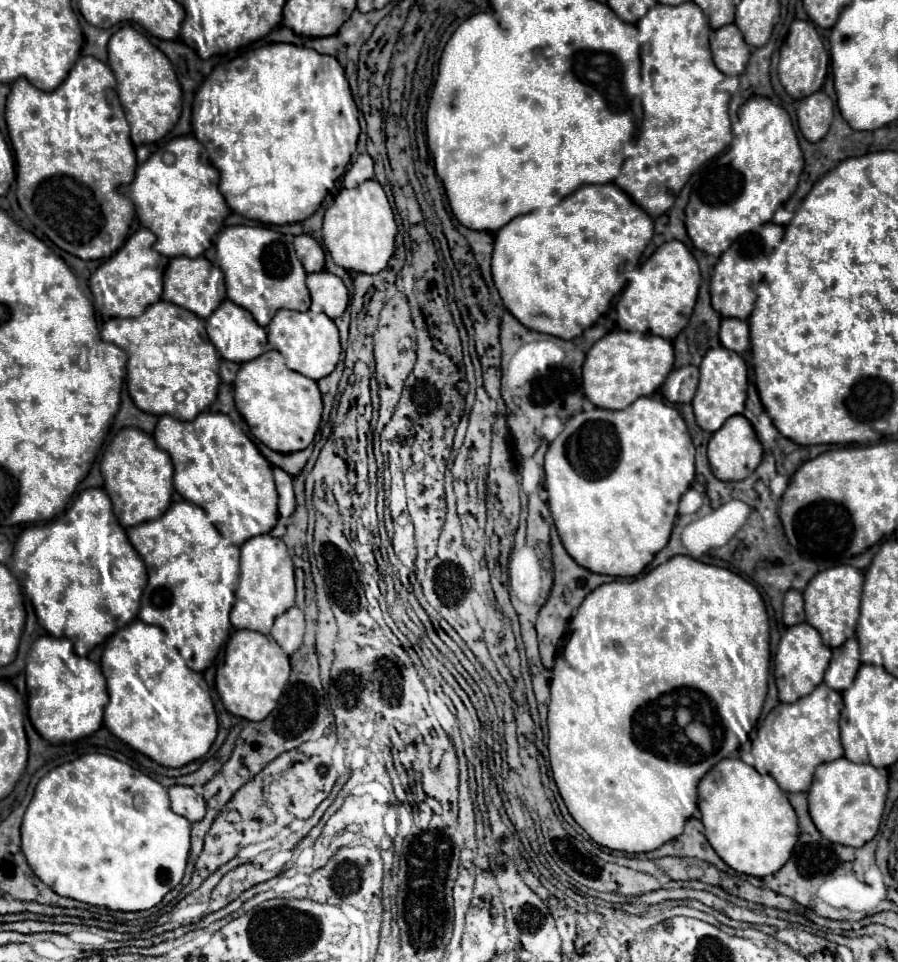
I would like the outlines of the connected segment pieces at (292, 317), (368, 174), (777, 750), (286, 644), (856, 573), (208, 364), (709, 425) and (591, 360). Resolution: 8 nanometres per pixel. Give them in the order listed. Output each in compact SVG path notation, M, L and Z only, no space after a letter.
M278 310L274 320L268 324L268 342L276 348L284 358L290 370L296 370L312 380L320 380L328 376L336 362L340 360L340 336L336 324L326 314L314 312L292 312L292 310Z
M360 154L348 168L344 176L344 186L346 188L356 188L358 184L372 180L374 178L374 162L368 154Z
M818 684L812 694L794 704L780 702L757 728L752 741L754 768L760 774L770 774L784 792L808 792L816 766L844 754L840 744L840 710L840 692L826 688L826 684Z
M292 606L288 612L278 616L278 620L274 620L272 638L286 654L294 654L300 648L302 636L304 636L304 612L300 608Z
M848 564L822 570L808 582L804 590L806 622L820 632L828 648L838 648L840 644L844 644L848 638L854 636L854 628L860 616L862 584L864 584L864 572Z
M156 302L138 318L112 318L102 328L102 340L120 346L128 354L128 392L134 404L150 414L174 416L178 420L194 420L198 414L210 408L218 394L220 386L220 356L216 354L214 344L210 344L204 328L204 320L194 316L192 312L170 304L170 302Z
M722 346L708 350L700 364L700 384L698 384L698 392L692 400L696 424L702 430L716 432L730 416L742 414L744 402L746 402L746 386L748 386L746 364L736 352L730 352Z
M626 330L610 332L604 338L600 338L586 354L582 366L584 394L598 408L622 410L634 400L638 400L638 396L654 394L672 370L672 364L674 350L670 340Z

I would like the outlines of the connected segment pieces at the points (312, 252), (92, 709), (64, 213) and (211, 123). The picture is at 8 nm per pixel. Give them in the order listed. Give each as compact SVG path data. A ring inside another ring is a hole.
M308 234L296 236L294 248L298 248L298 258L304 264L306 272L324 270L324 250L320 248L320 244L312 236L308 236Z
M40 636L34 640L26 658L26 686L28 686L28 716L44 740L55 745L62 742L74 742L74 740L94 734L102 726L104 706L108 704L106 680L96 662L88 658L80 658L72 650L70 640L58 640L54 636Z
M82 56L72 66L66 80L52 92L42 92L26 78L18 78L12 84L5 110L9 143L16 164L17 199L30 222L58 248L82 260L110 258L124 244L134 218L134 204L120 192L120 186L130 184L136 172L136 152L116 94L112 70L94 56Z
M266 44L254 50L248 50L246 54L234 58L228 64L220 64L216 66L210 76L204 80L204 84L198 88L196 96L194 96L194 108L192 108L192 128L194 128L194 136L200 140L200 144L206 148L210 164L218 170L220 174L220 182L218 182L218 190L222 192L222 196L226 198L228 206L238 212L240 216L248 218L248 220L256 220L262 224L274 224L274 226L282 226L282 224L292 224L292 222L302 222L308 216L312 216L318 206L322 204L322 200L326 198L326 194L334 188L336 180L346 172L346 166L350 162L352 152L356 150L356 140L360 134L360 126L358 126L358 108L354 104L348 80L344 76L342 66L338 64L338 60L334 56L326 56L326 54L318 54L312 48L304 48L304 46L294 46L294 44Z

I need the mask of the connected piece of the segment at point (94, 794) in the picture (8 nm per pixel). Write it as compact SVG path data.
M84 754L40 778L22 820L22 852L34 874L58 896L110 910L138 912L156 906L180 884L190 852L190 822L170 808L168 790L140 770L106 754Z

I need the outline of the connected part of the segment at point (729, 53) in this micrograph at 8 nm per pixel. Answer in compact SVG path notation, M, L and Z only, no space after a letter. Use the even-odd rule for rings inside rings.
M736 24L718 28L712 36L710 48L720 72L726 76L740 76L744 72L750 58L750 46L744 42L742 32Z

